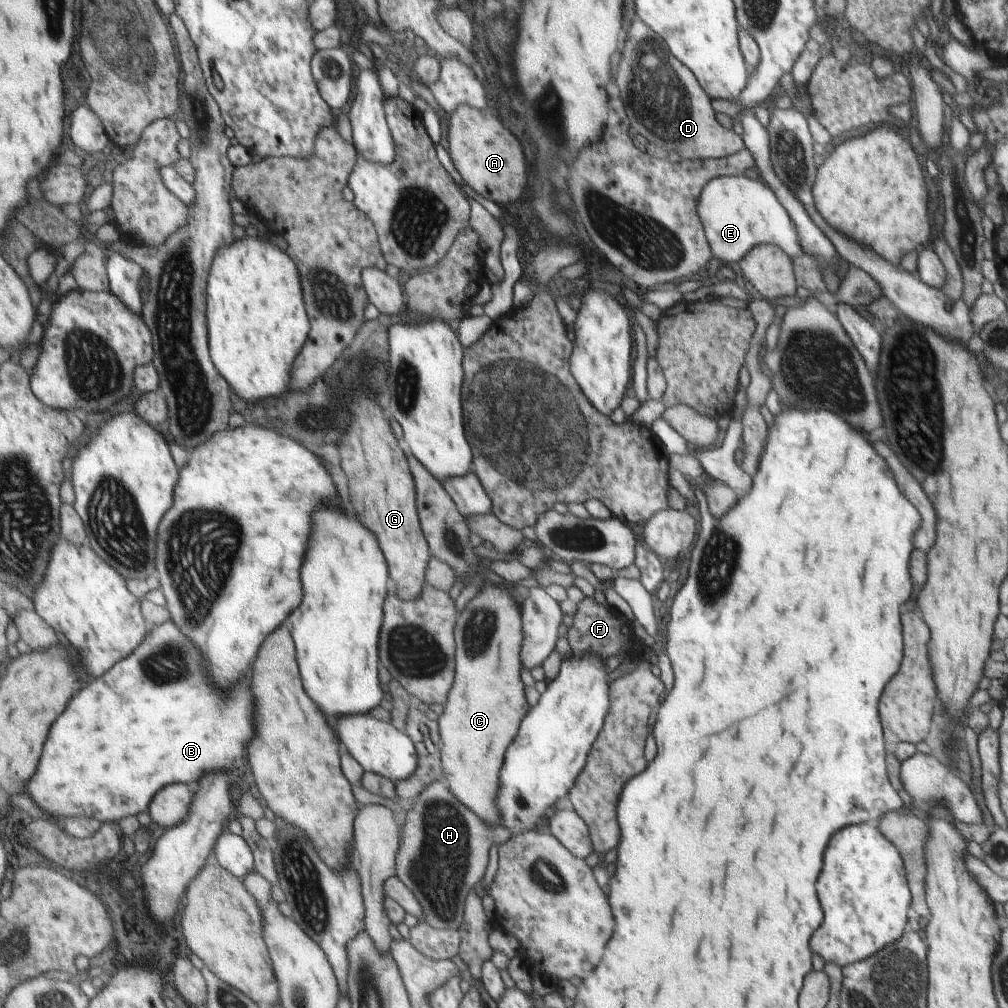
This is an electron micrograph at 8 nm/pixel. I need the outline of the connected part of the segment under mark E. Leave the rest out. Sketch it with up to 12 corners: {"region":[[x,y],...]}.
{"region":[[761,178],[709,180],[697,212],[713,257],[761,244],[803,256],[793,218]]}

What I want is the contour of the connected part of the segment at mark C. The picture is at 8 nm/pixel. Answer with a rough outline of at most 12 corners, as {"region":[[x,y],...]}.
{"region":[[485,585],[458,614],[441,779],[493,828],[527,712],[521,622]]}

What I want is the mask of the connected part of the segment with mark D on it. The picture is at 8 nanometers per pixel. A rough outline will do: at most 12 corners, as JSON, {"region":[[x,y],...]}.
{"region":[[641,20],[615,80],[627,118],[681,160],[744,148]]}

